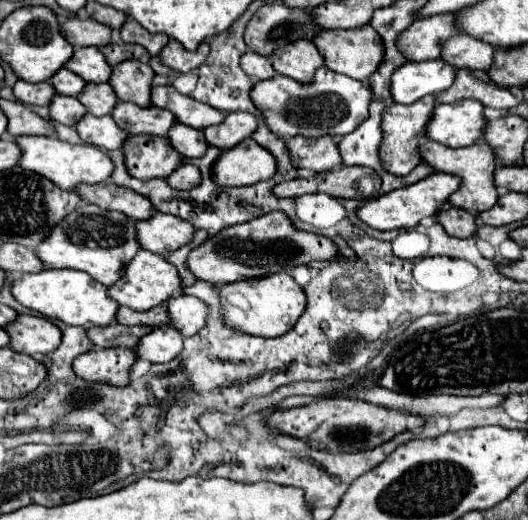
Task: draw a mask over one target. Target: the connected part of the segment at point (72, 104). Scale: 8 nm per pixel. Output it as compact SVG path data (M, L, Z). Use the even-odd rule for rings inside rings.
M55 95L49 103L49 115L53 121L63 123L63 125L75 125L79 117L87 113L83 105L79 103L77 97L67 97L67 95Z

